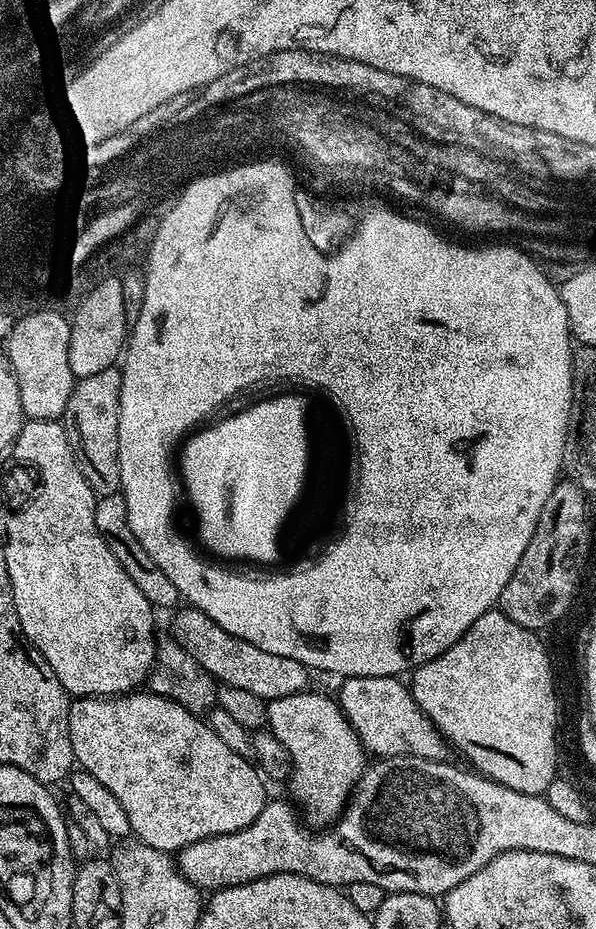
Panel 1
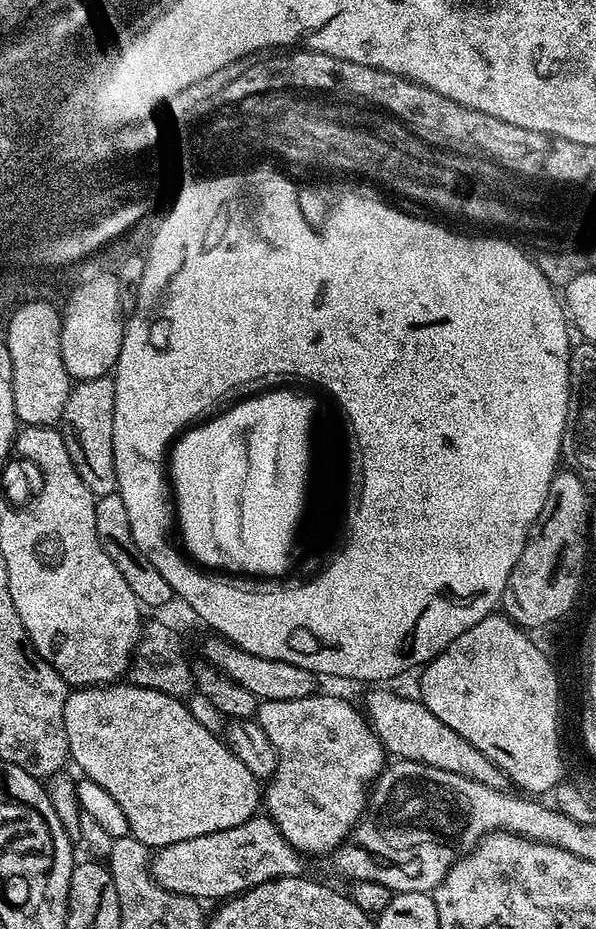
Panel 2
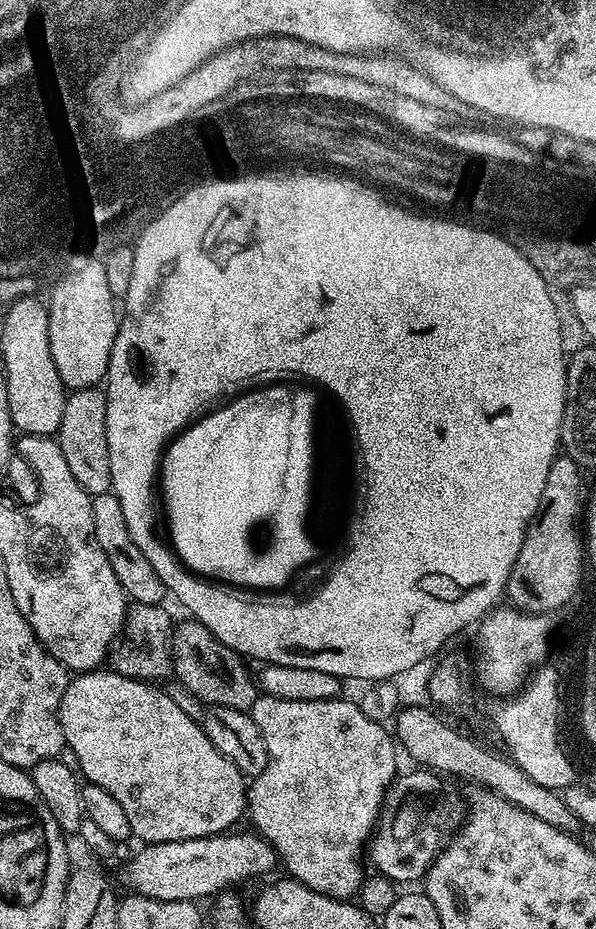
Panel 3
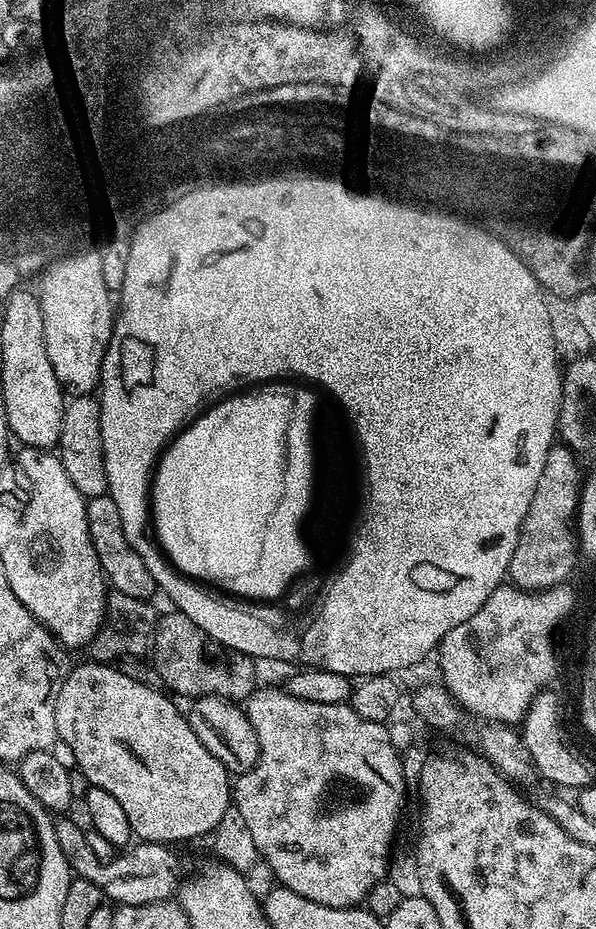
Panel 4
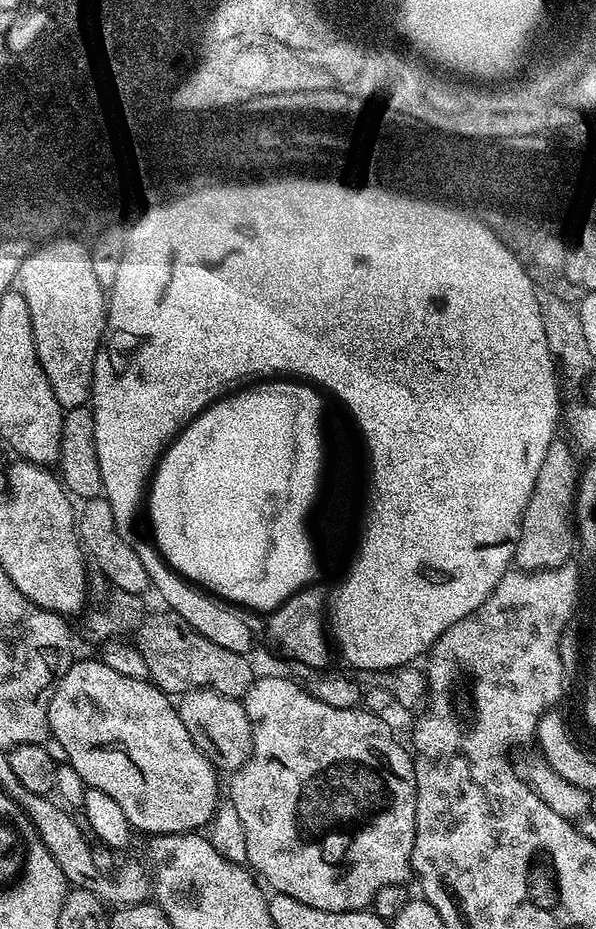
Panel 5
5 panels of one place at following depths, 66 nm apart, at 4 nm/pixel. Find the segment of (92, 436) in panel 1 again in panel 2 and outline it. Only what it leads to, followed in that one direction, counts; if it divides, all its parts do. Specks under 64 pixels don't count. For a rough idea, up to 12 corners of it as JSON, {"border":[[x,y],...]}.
{"border":[[114,382],[73,383],[58,427],[92,495],[115,492]]}

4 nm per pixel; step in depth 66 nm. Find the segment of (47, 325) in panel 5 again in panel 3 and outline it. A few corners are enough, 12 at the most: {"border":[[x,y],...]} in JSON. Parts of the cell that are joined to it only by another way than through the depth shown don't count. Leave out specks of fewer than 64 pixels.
{"border":[[103,263],[61,275],[46,300],[68,390],[105,383],[120,329]]}

